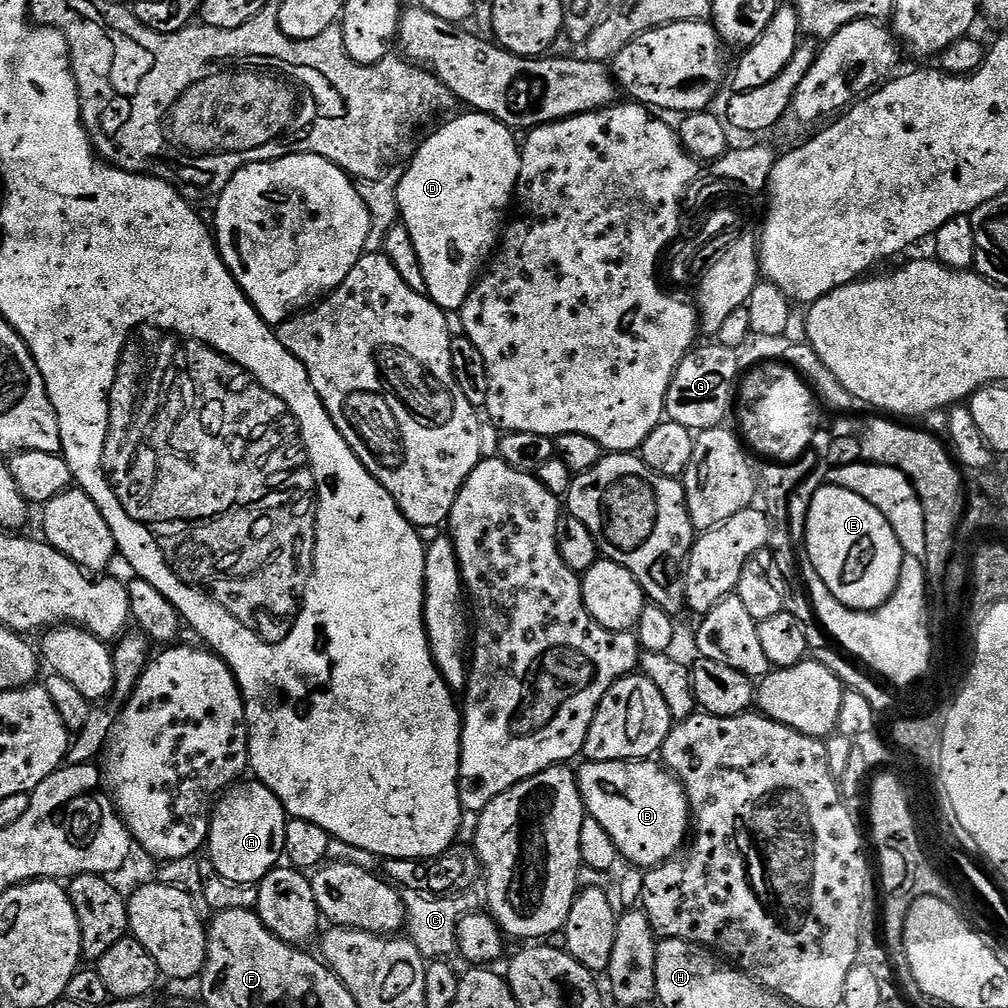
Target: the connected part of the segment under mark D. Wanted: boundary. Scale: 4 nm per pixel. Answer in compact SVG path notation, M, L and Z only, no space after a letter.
M468 110L465 113L465 116L456 116L449 124L442 125L437 132L430 133L424 141L419 141L420 149L418 144L411 153L412 161L408 169L403 169L398 186L400 219L408 228L424 275L424 292L429 300L433 300L448 314L459 313L463 308L478 279L478 273L497 251L506 224L504 215L507 212L509 215L513 207L516 184L520 180L522 148L518 140L516 144L512 137L515 136L513 129L485 112Z

